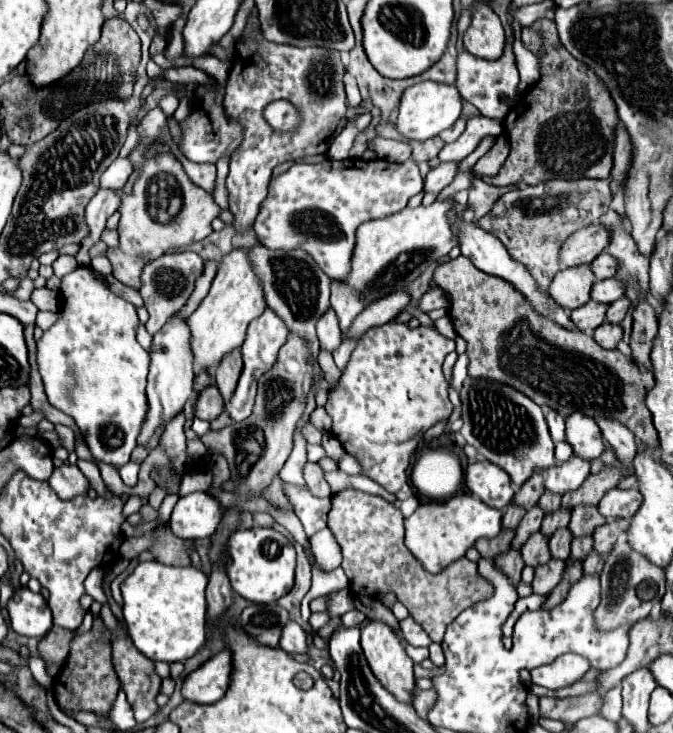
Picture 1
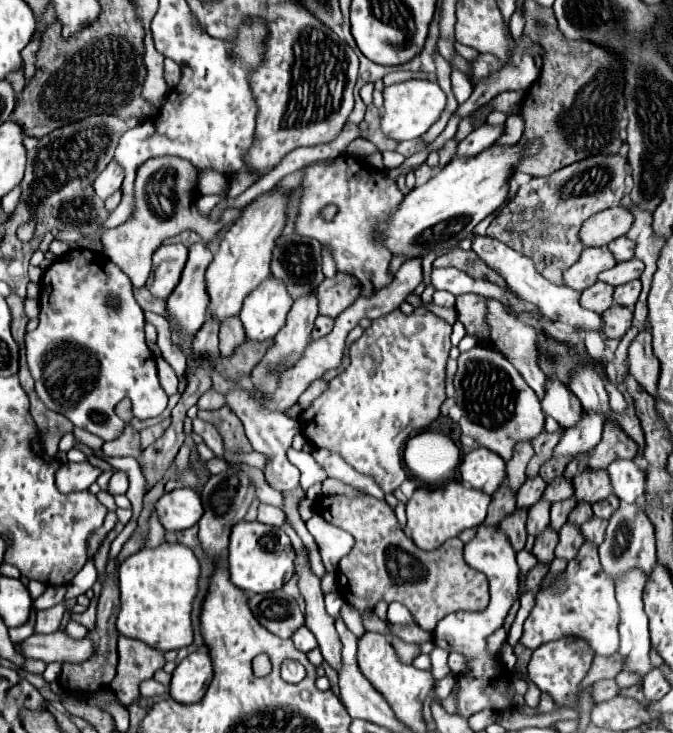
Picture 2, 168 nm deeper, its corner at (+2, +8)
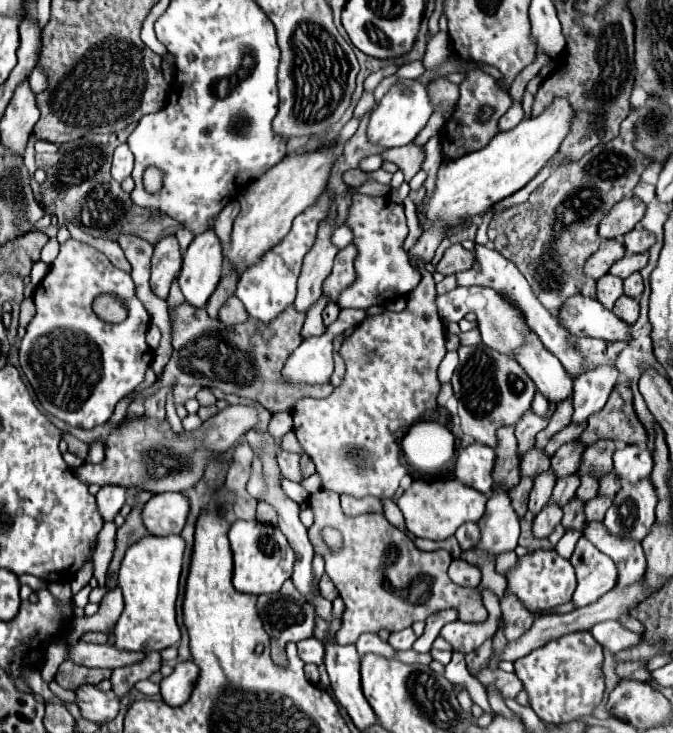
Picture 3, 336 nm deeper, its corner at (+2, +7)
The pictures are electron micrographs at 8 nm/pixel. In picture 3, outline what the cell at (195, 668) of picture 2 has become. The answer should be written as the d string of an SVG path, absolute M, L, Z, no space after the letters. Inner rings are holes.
M184 661L178 663L172 671L172 675L164 677L164 681L160 683L162 689L162 699L166 703L170 703L172 707L180 707L184 705L194 689L196 677L198 677L198 665L194 661Z

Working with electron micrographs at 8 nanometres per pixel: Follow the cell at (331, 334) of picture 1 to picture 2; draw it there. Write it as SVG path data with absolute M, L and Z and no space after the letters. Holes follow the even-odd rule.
M336 272L334 278L326 278L318 286L320 314L336 318L358 296L360 296L360 284L358 284L358 280L354 280L354 276L346 276L344 272Z

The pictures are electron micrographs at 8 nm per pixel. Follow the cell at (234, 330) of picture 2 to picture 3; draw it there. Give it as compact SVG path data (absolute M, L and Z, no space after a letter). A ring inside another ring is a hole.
M230 297L230 301L226 301L226 305L222 305L222 309L220 309L220 321L226 327L244 323L246 319L248 319L248 313L246 313L242 301L238 301L236 297Z

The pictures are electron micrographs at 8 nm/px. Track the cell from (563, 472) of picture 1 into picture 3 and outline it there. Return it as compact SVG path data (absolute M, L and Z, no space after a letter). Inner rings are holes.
M604 365L592 369L590 373L586 373L586 377L578 377L578 381L574 381L572 425L586 427L588 417L602 411L616 385L616 377L618 377L616 367Z

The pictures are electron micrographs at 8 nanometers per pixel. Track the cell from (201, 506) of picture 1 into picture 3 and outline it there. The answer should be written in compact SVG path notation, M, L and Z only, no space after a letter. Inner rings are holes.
M158 493L142 511L150 535L178 535L190 515L190 501L182 493Z

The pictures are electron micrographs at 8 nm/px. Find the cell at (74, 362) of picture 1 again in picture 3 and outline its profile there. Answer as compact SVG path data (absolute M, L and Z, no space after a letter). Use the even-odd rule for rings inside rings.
M68 239L64 245L60 245L60 253L50 265L48 275L38 283L34 291L34 303L36 317L26 327L26 335L22 339L18 357L20 369L28 377L32 389L36 391L38 401L50 415L66 421L72 427L94 429L96 425L104 425L112 417L116 403L144 383L154 353L144 341L150 317L144 305L134 297L134 283L130 273L116 269L106 259L106 255L96 251L94 247ZM100 293L114 293L120 299L124 299L128 305L128 319L122 323L100 321L92 311L92 301Z

